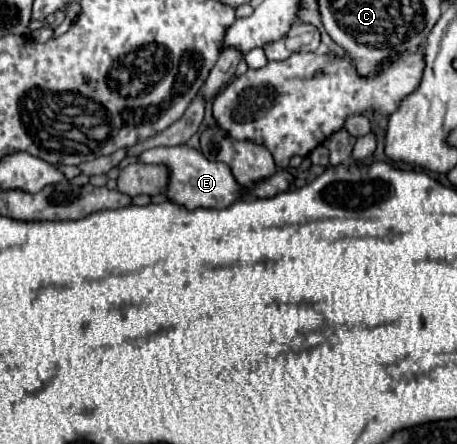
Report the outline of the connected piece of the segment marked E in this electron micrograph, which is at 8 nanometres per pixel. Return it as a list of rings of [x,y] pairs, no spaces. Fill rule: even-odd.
[[[179,145],[179,147],[155,147],[147,149],[137,157],[139,163],[151,163],[151,165],[165,165],[169,169],[169,183],[167,183],[167,199],[175,205],[181,205],[185,209],[197,209],[197,207],[229,207],[229,203],[237,201],[241,195],[237,195],[239,183],[233,179],[229,167],[219,161],[205,159],[197,149]]]

